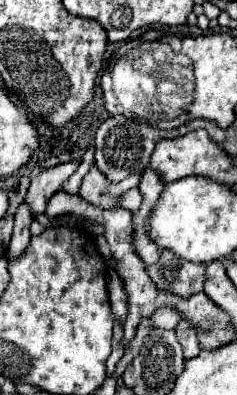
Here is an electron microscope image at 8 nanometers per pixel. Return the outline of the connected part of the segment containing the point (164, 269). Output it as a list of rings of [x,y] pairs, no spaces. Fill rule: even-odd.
[[[162,251],[160,259],[146,271],[158,291],[178,297],[190,297],[202,291],[206,265],[180,259],[178,255],[172,255],[172,251]]]

